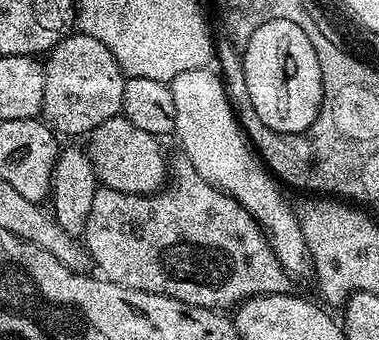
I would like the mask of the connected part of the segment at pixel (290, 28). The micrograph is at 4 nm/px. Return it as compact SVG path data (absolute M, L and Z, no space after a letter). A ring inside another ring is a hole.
M287 20L264 22L264 26L260 26L256 34L252 34L243 56L244 79L248 86L248 98L256 114L260 114L260 122L264 122L264 126L270 126L277 132L300 133L310 128L317 118L319 110L322 109L323 94L314 43L311 33L307 32L305 27Z

